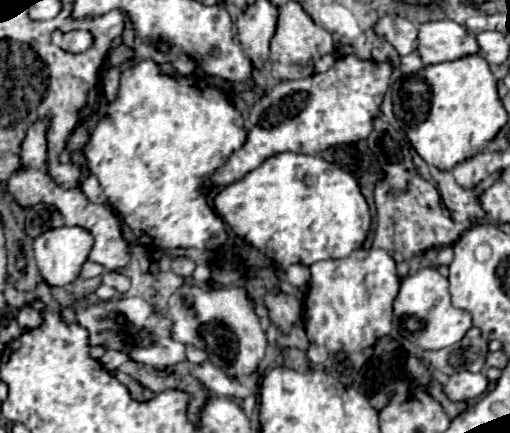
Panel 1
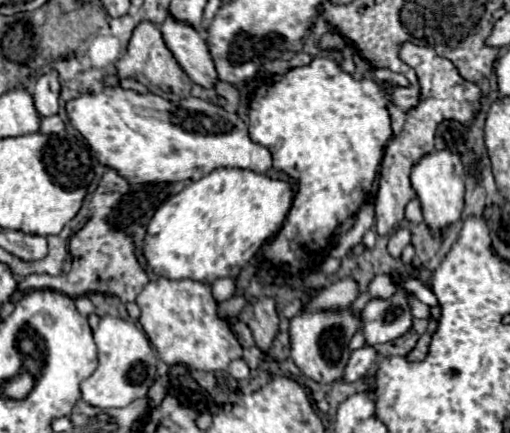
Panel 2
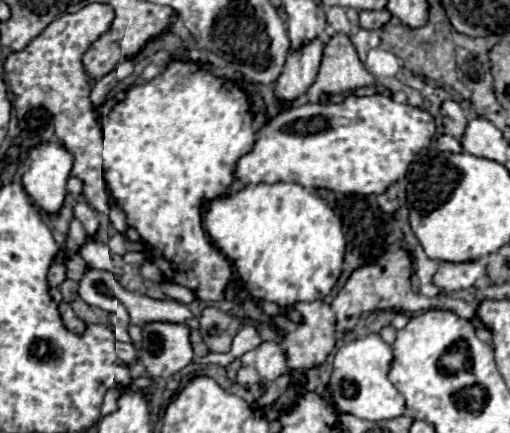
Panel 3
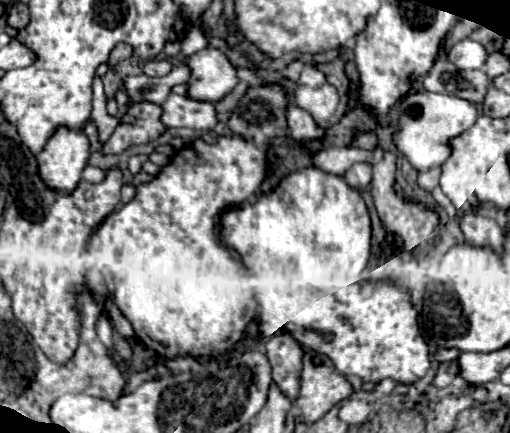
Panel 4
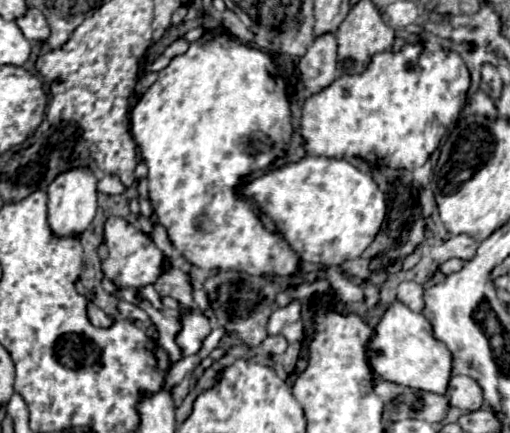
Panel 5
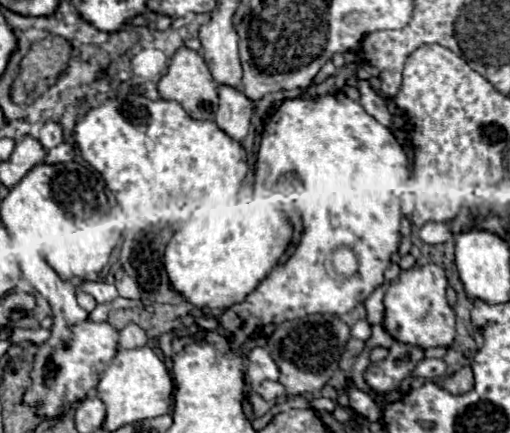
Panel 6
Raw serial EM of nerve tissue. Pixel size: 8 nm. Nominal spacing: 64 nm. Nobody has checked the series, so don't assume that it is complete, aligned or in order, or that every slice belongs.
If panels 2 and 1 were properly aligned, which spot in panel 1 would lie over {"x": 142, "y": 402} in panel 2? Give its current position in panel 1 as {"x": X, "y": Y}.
{"x": 422, "y": 352}

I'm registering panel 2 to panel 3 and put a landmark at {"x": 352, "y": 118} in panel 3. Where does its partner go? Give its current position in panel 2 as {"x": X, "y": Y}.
{"x": 147, "y": 111}

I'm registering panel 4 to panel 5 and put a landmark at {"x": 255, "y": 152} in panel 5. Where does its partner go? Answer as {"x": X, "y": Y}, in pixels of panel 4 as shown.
{"x": 224, "y": 263}

